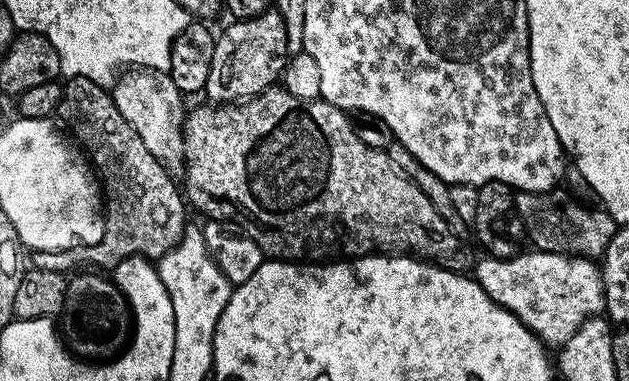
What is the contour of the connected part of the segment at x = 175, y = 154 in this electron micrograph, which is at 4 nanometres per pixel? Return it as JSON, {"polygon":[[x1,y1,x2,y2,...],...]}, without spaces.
{"polygon":[[137,68,124,74,118,77,111,88,113,103,119,114,135,129,153,158,170,173,180,173,184,169,184,122,187,117,187,106,183,104,185,100,181,90,175,87,168,71]]}

